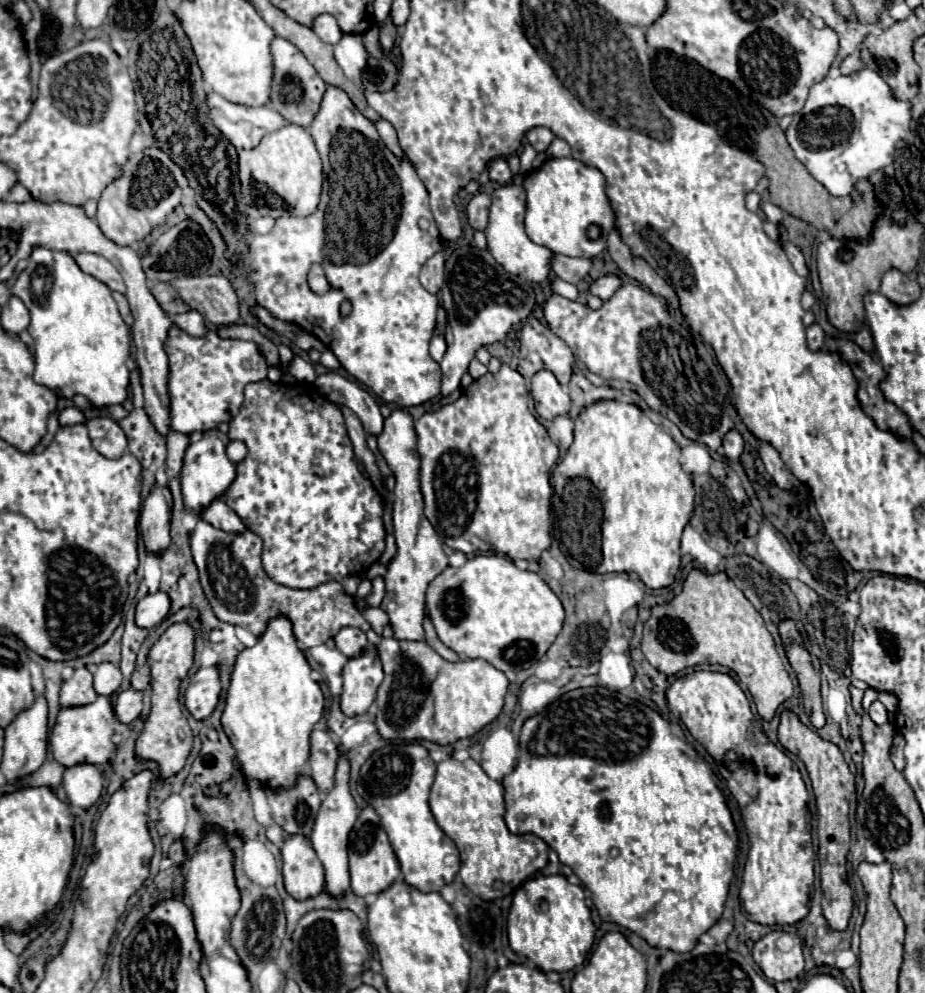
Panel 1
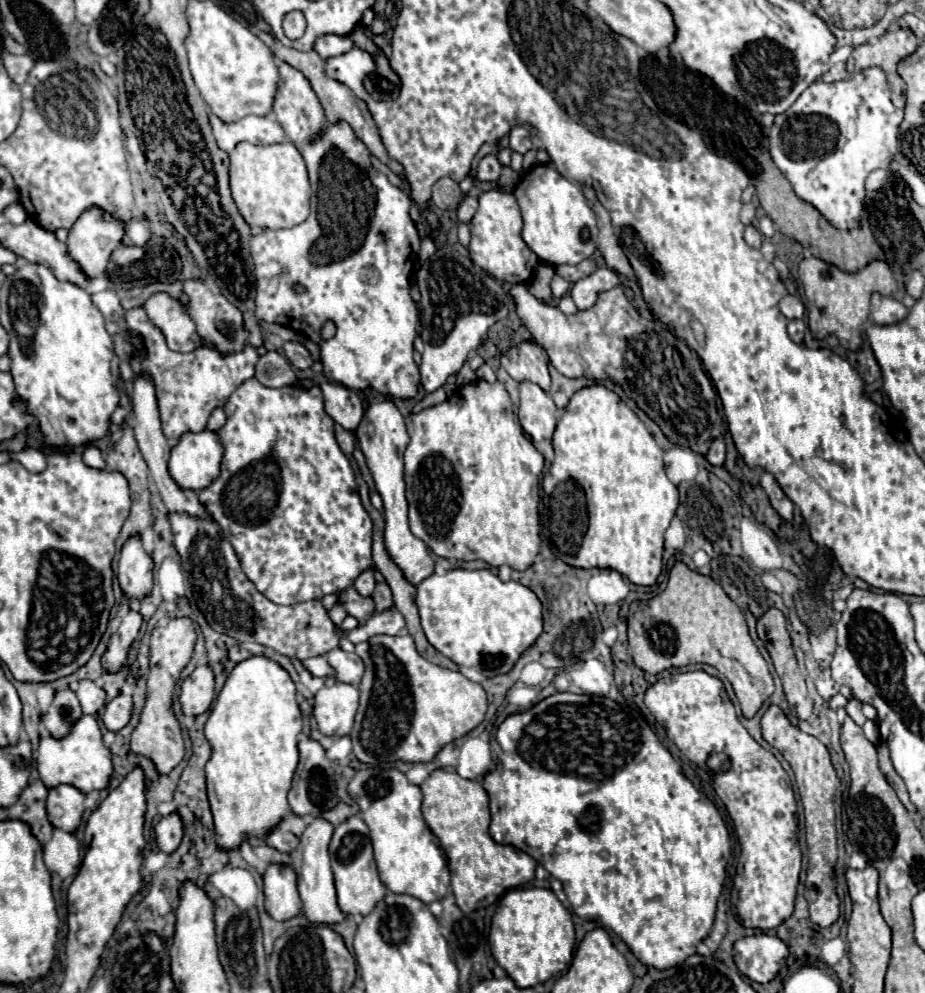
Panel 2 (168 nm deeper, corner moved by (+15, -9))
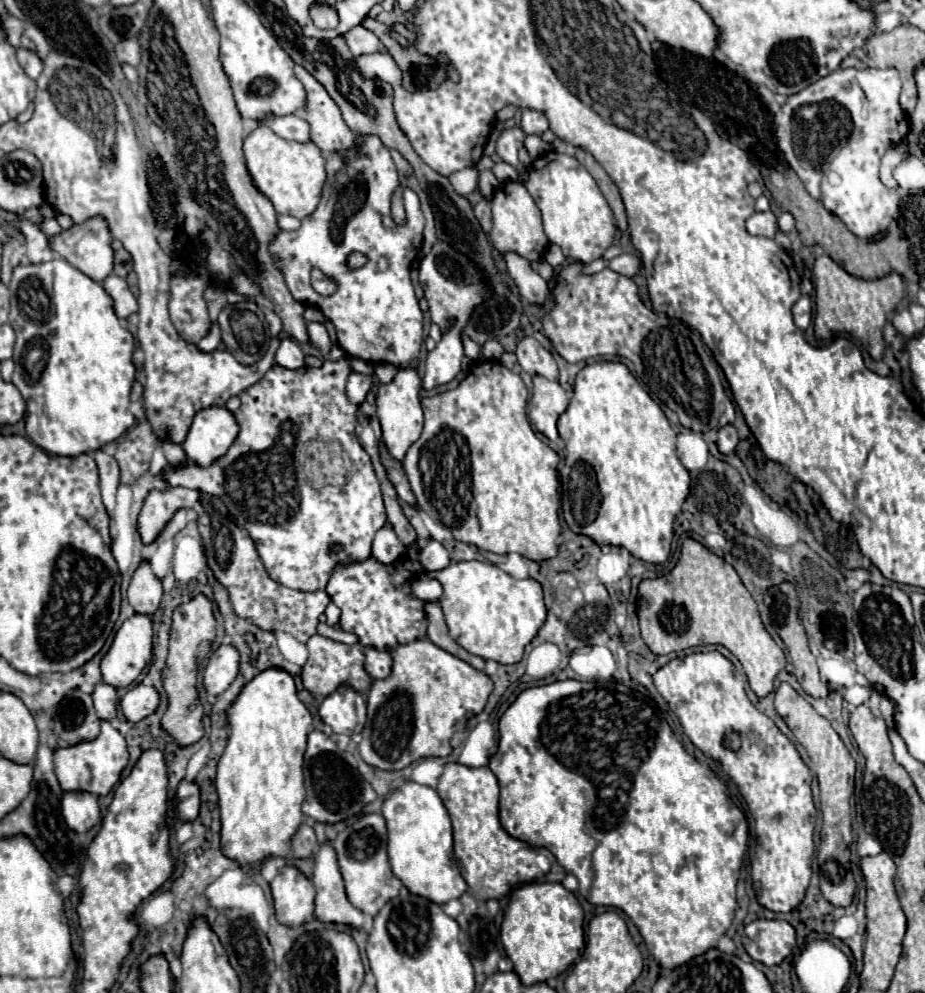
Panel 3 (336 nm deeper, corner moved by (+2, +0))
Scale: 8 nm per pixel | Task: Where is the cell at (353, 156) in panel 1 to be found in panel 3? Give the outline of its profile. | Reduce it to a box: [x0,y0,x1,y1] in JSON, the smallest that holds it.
[269,136,423,368]

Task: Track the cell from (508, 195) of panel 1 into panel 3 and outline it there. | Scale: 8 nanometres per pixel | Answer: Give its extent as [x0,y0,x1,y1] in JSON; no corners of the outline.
[489,182,549,262]

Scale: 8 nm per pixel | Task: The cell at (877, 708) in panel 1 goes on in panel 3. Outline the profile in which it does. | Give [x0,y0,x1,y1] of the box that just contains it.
[845,686,871,706]

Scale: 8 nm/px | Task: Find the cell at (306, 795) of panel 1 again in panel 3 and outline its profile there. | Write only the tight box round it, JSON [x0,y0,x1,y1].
[291,824,317,858]

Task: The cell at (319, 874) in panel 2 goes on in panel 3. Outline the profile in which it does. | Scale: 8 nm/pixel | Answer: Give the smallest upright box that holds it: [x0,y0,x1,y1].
[311,842,363,928]

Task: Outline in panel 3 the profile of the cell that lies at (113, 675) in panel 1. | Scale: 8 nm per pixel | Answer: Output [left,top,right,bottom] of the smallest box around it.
[93,682,119,720]

